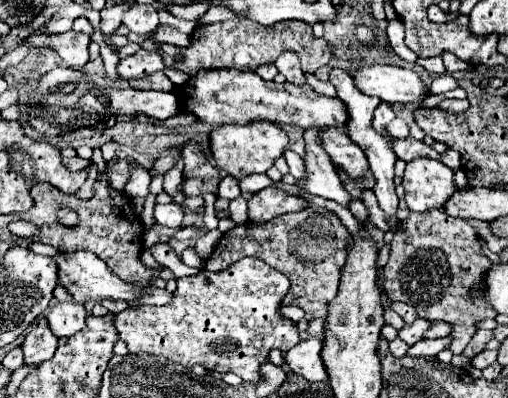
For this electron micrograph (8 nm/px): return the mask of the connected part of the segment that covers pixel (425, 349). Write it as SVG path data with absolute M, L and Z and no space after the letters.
M442 337L442 339L422 339L416 345L412 345L408 349L408 355L412 357L436 357L440 351L448 349L452 343L450 337Z

